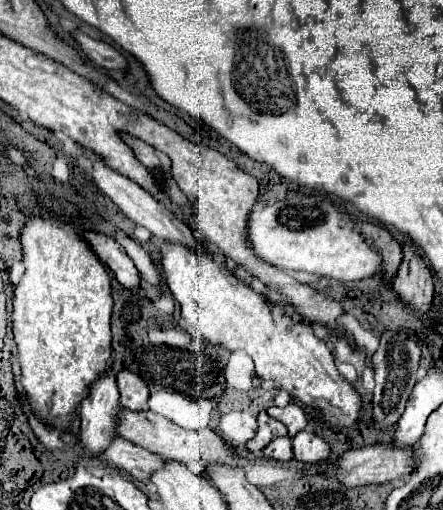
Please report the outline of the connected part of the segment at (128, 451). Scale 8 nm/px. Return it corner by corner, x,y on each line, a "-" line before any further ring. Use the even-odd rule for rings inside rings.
115,436
107,450
101,452
101,460
113,468
129,472
133,478
141,482
149,482
149,472
161,466
161,456
151,454
149,450

